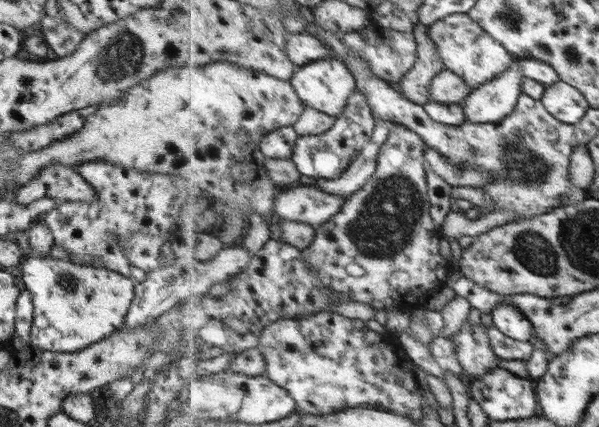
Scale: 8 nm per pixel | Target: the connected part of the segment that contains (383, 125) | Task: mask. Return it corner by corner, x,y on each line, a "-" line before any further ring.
378,118
371,141
361,151
359,157
351,163
349,169
336,179
313,178
312,185
344,198
362,189
376,173
380,150
391,132
390,125
391,122

